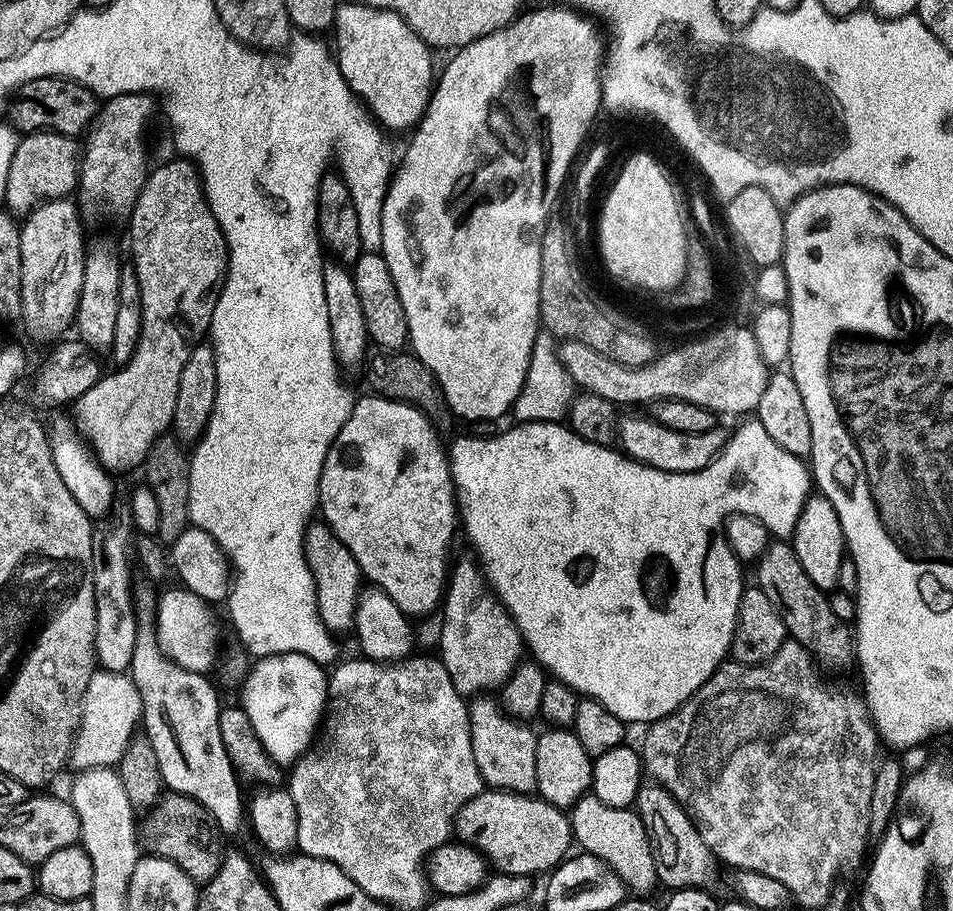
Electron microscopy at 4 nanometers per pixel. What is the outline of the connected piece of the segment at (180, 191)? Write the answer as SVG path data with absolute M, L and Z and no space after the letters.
M187 158L168 160L151 169L142 194L130 213L132 220L132 261L138 286L142 290L142 334L130 362L116 372L105 373L73 403L76 426L90 443L97 460L109 472L139 469L154 442L172 428L174 406L178 406L178 378L186 358L209 335L215 303L220 297L224 275L228 273L226 238L204 196L200 171Z

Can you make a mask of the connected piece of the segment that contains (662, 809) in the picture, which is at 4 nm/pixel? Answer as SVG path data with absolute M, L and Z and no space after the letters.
M641 783L637 791L634 811L640 816L642 826L647 828L648 840L652 845L653 860L656 863L656 879L668 890L681 888L711 889L716 876L718 861L698 834L696 821L661 784Z

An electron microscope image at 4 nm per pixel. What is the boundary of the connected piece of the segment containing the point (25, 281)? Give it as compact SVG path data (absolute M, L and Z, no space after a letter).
M68 198L47 200L22 220L22 327L36 340L55 341L63 337L76 319L78 298L82 294L86 240L84 244L85 221L81 209L71 202Z

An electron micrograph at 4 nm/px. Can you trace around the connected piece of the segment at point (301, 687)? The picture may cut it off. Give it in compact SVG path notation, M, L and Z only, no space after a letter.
M280 653L277 656L261 656L249 667L247 676L245 676L242 681L242 689L243 688L244 693L241 694L239 703L246 710L246 715L250 718L250 726L254 726L254 734L258 734L258 742L262 742L262 746L266 746L266 750L274 762L278 762L281 766L291 766L295 764L308 750L310 743L322 723L324 709L328 703L328 672L325 671L319 662L304 656L304 654Z

